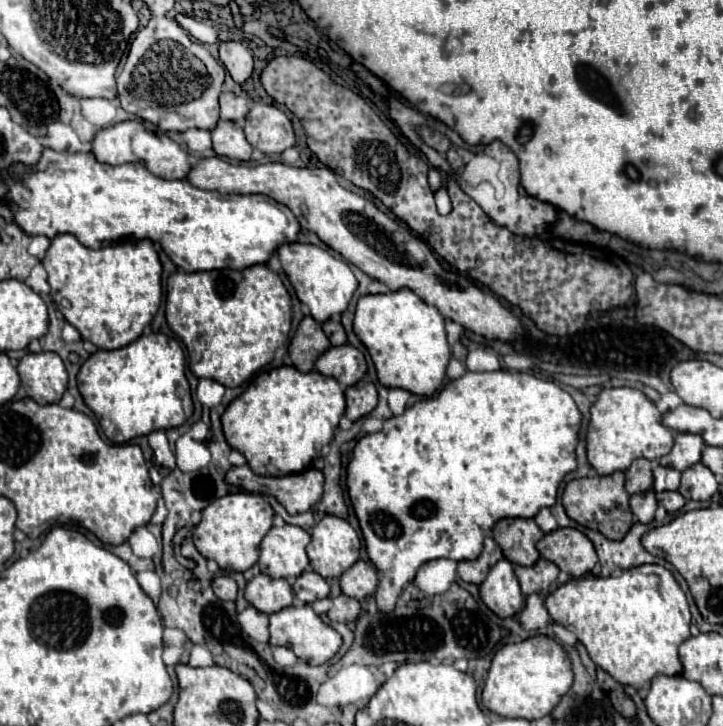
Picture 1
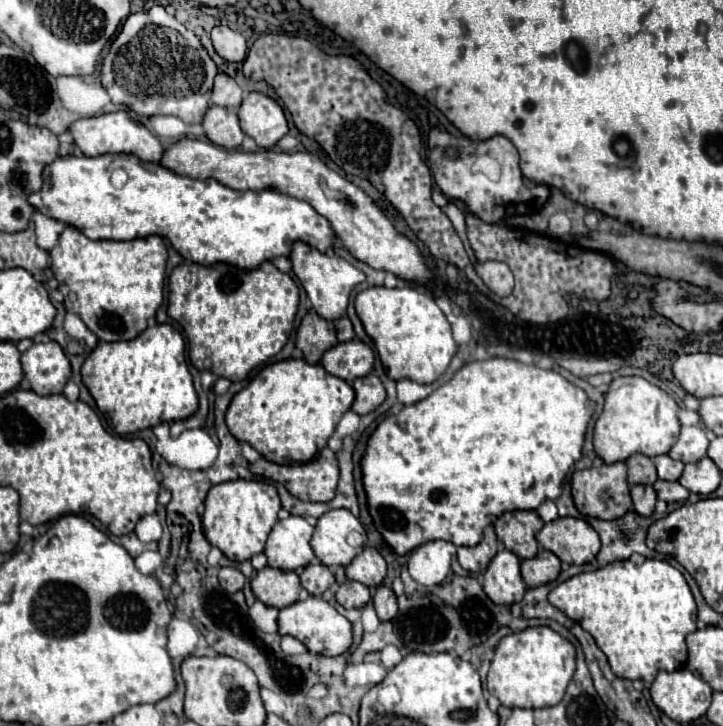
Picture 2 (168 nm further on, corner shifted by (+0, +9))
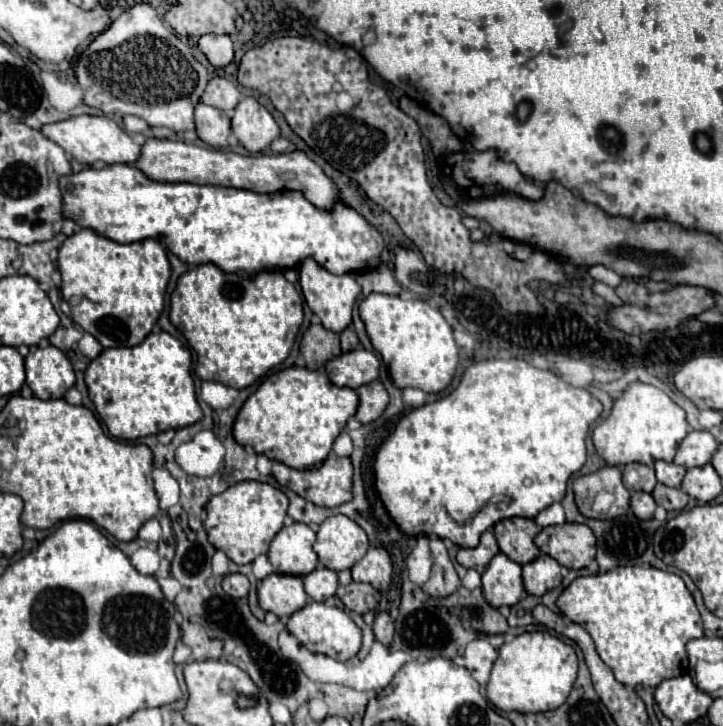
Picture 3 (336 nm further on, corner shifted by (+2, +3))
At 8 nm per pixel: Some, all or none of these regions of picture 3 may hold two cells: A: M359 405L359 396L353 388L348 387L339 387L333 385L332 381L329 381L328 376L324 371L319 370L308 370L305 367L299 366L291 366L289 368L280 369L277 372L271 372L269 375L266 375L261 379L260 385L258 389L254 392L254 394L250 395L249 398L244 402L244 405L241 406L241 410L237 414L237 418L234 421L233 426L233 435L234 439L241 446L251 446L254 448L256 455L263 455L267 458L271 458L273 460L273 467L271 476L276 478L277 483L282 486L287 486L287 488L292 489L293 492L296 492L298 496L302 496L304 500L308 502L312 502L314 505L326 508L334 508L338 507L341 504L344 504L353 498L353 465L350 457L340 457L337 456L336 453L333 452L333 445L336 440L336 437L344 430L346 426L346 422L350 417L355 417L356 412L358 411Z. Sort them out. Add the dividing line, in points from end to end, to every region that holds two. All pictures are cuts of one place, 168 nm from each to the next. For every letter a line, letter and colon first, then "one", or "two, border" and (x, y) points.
A: two, border (331, 449), (320, 463), (307, 468), (297, 469), (281, 461), (273, 461)

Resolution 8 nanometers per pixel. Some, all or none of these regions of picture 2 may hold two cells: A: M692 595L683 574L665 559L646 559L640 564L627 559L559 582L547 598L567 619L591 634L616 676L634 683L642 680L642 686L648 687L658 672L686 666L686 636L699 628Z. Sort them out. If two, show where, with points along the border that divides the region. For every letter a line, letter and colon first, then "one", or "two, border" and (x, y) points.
A: one

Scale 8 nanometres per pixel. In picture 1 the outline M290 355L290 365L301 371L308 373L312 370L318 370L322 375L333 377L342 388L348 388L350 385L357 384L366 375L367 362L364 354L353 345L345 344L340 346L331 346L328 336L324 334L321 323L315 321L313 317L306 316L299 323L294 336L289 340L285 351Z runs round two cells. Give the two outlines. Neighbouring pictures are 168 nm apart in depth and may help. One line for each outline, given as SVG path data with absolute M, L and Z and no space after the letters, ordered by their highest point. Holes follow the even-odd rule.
M306 314L285 347L285 351L288 350L288 355L292 359L289 361L290 365L301 373L308 373L315 370L316 360L330 347L330 340L324 334L321 323Z
M353 345L331 346L315 363L315 370L322 375L333 377L342 388L357 384L366 375L365 356Z

